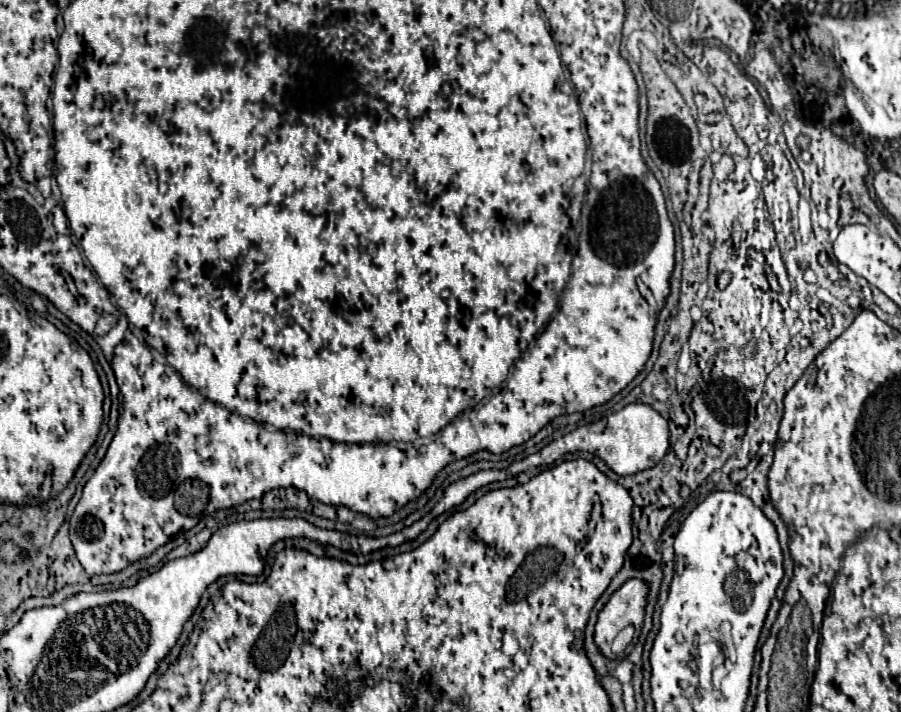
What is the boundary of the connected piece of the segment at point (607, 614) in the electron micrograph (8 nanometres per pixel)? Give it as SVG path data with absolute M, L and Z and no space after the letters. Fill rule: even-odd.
M632 578L620 590L616 590L612 594L612 598L608 600L608 604L600 610L594 640L596 640L598 648L602 650L602 654L608 656L610 660L624 658L636 646L642 624L644 624L644 610L646 610L646 602L648 602L648 592L650 592L650 584L646 580ZM628 624L634 624L634 640L624 650L624 654L616 656L612 652L612 642Z

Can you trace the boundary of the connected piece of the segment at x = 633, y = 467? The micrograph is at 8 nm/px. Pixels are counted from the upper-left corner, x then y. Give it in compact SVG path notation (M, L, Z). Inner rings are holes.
M628 404L622 410L610 414L606 418L606 428L602 432L592 432L588 426L576 428L574 432L562 436L560 440L550 442L544 446L540 452L510 464L510 474L515 477L524 472L530 466L550 466L556 458L564 456L566 452L590 452L598 458L602 458L610 470L614 470L618 476L630 476L636 472L642 472L646 468L652 468L658 464L664 454L670 448L670 432L668 432L668 422L648 404Z

